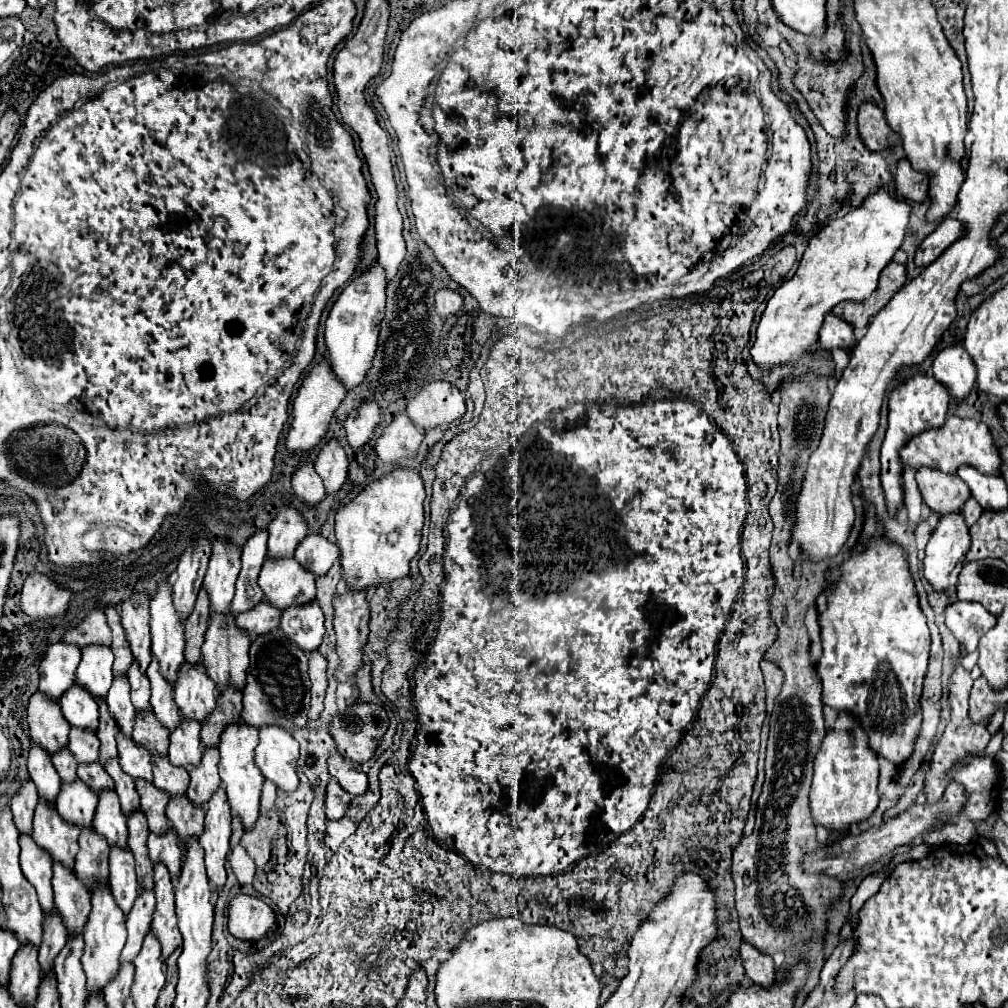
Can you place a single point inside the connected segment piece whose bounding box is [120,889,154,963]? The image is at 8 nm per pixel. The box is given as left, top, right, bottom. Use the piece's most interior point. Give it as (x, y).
(138, 923)

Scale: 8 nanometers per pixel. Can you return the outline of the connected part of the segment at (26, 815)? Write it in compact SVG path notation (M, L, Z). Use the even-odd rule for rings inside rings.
M28 781L24 787L20 787L18 795L12 797L10 809L14 815L14 825L18 827L20 835L32 833L32 819L34 819L34 807L38 803L38 795L34 793L34 783Z

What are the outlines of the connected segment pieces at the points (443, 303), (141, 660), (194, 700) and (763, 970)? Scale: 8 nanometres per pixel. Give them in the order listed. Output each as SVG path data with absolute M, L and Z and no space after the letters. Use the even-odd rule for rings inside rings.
M440 289L436 293L436 309L442 319L452 317L462 309L462 297L452 289Z
M136 593L132 599L122 603L122 627L130 643L130 651L140 665L140 671L146 673L152 655L150 655L150 611L148 595Z
M182 665L178 687L174 687L174 701L180 707L184 719L204 723L216 709L214 681L202 673L202 665Z
M742 943L740 947L740 957L744 961L744 969L746 969L746 977L750 977L756 985L760 987L770 987L776 981L776 967L770 955L760 953L758 949L752 949L750 943Z

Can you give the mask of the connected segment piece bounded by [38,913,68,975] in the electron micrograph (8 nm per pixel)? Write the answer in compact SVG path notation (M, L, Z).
M54 913L54 917L50 917L50 921L44 921L44 937L42 937L42 949L38 951L38 963L42 969L42 975L48 975L54 971L54 961L58 957L58 953L62 951L62 947L66 945L68 933L58 917L58 913Z

